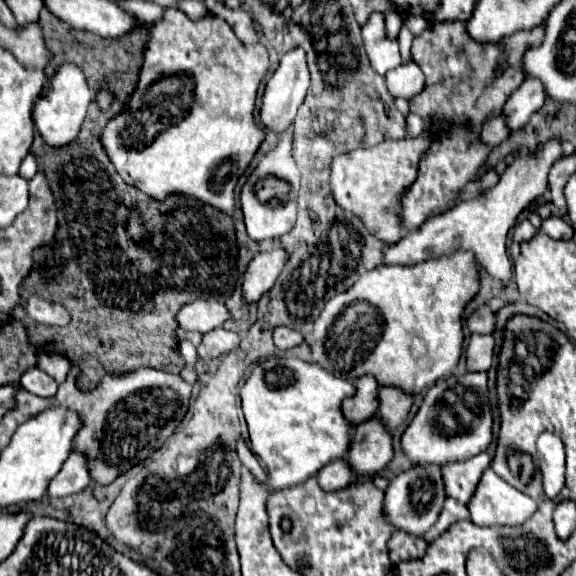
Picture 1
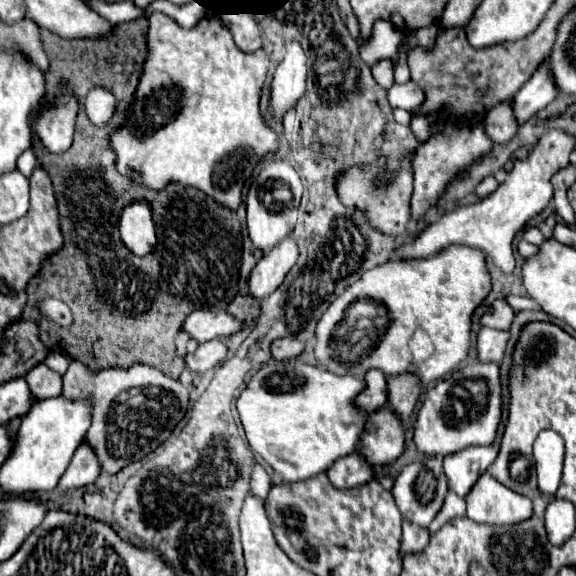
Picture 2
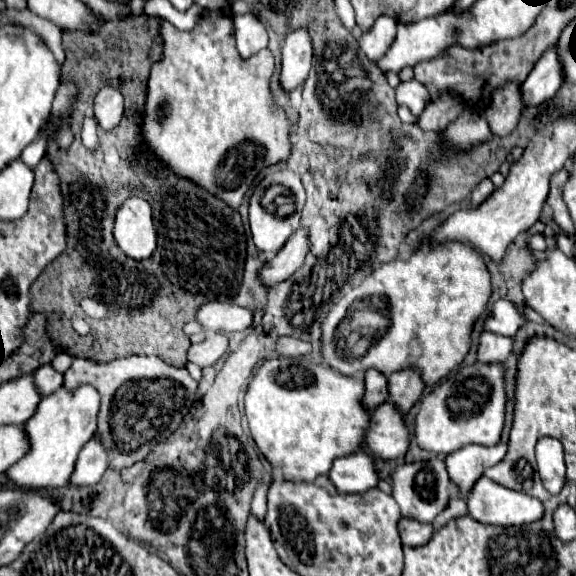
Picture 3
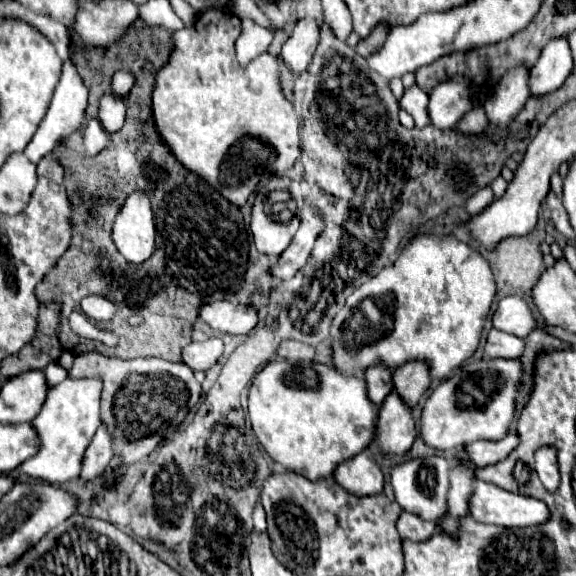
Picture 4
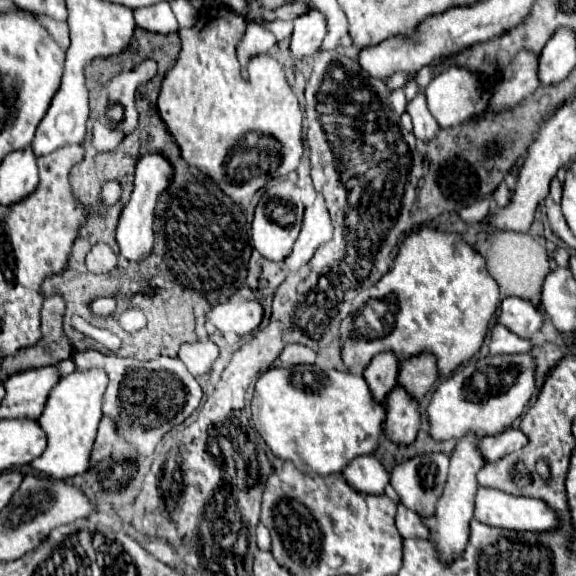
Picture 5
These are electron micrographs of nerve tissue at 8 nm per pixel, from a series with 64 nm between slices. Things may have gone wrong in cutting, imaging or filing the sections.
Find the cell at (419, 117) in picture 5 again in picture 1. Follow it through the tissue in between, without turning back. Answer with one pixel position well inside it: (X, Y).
(404, 83)

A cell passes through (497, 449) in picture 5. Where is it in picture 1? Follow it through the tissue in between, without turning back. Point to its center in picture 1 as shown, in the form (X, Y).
(461, 478)

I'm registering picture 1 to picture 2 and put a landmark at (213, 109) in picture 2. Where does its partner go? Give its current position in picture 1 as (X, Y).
(213, 110)

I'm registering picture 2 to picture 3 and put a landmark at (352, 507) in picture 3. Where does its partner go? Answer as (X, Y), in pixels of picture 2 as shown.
(357, 505)

